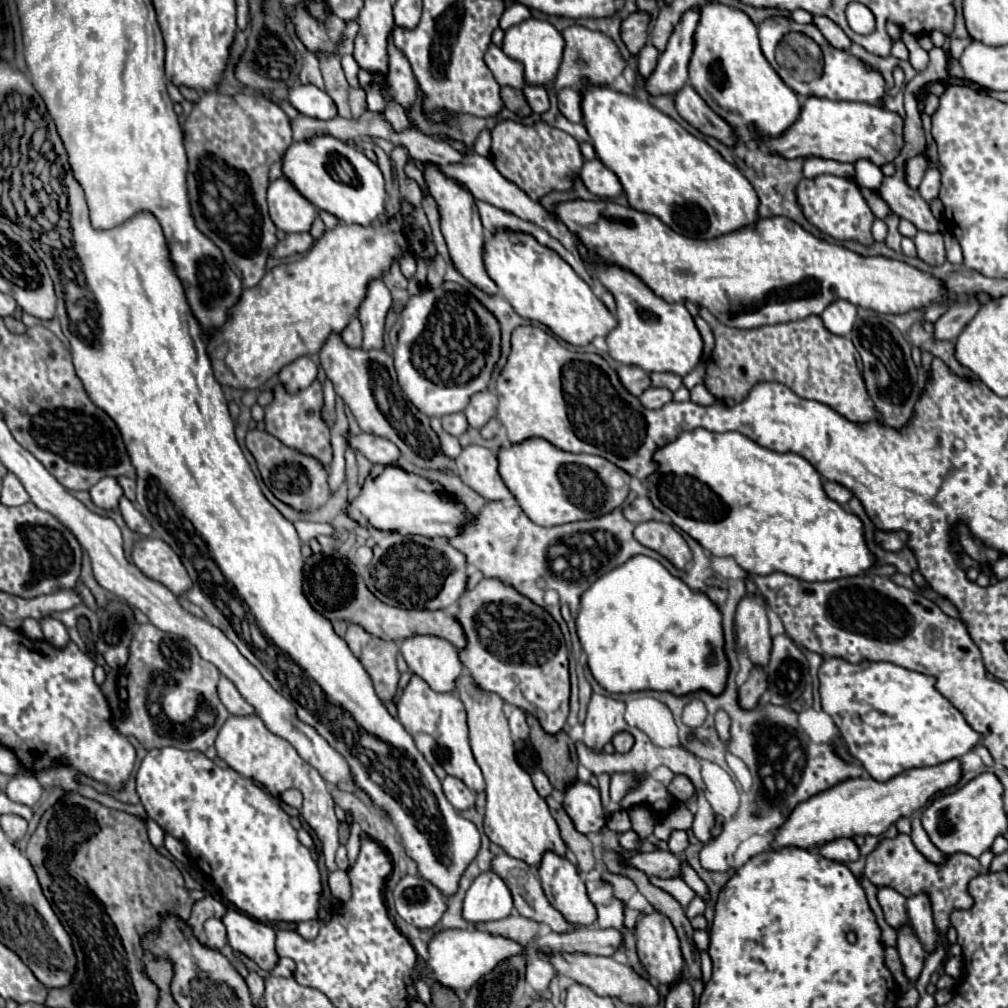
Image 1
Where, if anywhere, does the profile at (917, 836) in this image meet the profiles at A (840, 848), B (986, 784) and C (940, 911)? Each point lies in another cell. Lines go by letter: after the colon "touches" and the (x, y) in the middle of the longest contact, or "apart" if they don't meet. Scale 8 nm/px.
A: apart
B: touches (930, 839)
C: touches (923, 853)

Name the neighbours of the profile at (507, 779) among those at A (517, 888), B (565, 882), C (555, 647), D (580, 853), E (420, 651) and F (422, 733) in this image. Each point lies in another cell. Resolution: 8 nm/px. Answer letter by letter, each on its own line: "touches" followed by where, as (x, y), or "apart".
A: touches (518, 858)
B: touches (551, 850)
C: touches (484, 689)
D: touches (557, 826)
E: touches (456, 680)
F: touches (468, 740)

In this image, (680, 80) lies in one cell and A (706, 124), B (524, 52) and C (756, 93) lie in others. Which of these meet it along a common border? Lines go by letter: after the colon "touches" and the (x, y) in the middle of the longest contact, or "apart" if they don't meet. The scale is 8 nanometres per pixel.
A: touches (680, 88)
B: apart
C: touches (693, 45)

